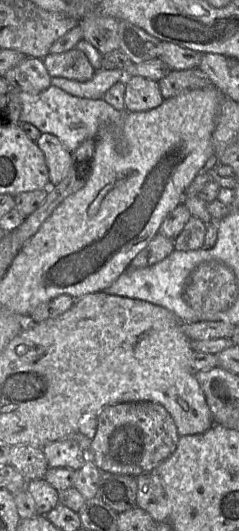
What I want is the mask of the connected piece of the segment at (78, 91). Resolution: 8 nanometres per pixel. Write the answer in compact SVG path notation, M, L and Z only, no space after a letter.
M122 69L98 70L87 82L78 82L66 78L52 78L51 85L80 98L102 99L116 83L126 84L126 71Z

